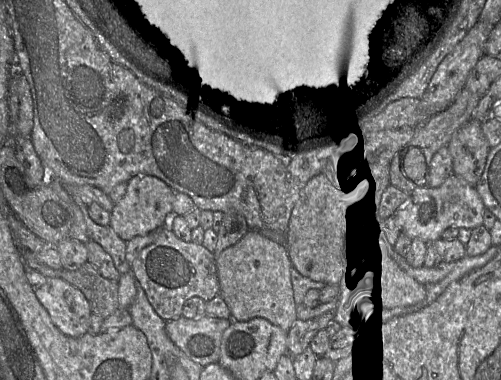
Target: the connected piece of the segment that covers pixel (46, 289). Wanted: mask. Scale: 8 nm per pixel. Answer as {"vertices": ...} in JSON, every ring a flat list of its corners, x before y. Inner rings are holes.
{"vertices":[[47,278,35,295,63,334,78,338,87,333,92,311,78,288,61,278]]}

